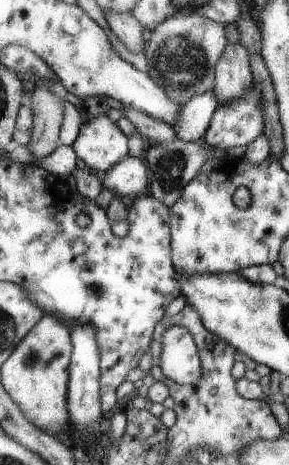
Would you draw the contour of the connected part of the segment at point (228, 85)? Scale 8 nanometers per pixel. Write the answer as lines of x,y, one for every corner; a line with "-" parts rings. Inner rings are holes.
227,42
222,55
214,66
214,81
211,89
217,104
240,98
248,86
252,86
251,58
243,43

